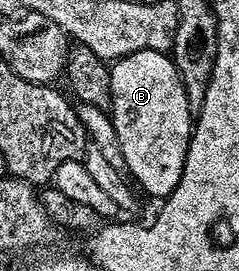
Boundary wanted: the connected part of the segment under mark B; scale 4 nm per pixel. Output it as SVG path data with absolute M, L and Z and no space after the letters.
M141 50L117 59L110 66L110 79L112 96L108 113L114 120L116 136L120 140L120 152L124 152L124 164L129 177L141 193L143 190L144 193L158 198L157 200L165 200L180 184L192 133L192 111L188 96L184 96L180 72L169 53Z

